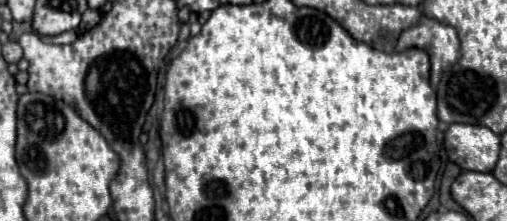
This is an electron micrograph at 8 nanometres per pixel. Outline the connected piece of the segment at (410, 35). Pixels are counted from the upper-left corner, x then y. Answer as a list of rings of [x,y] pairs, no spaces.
[[[422,16],[420,22],[408,30],[404,30],[398,38],[396,50],[404,52],[408,48],[420,48],[430,56],[430,84],[438,86],[442,72],[458,62],[460,58],[460,40],[452,26],[442,24],[438,20]]]

